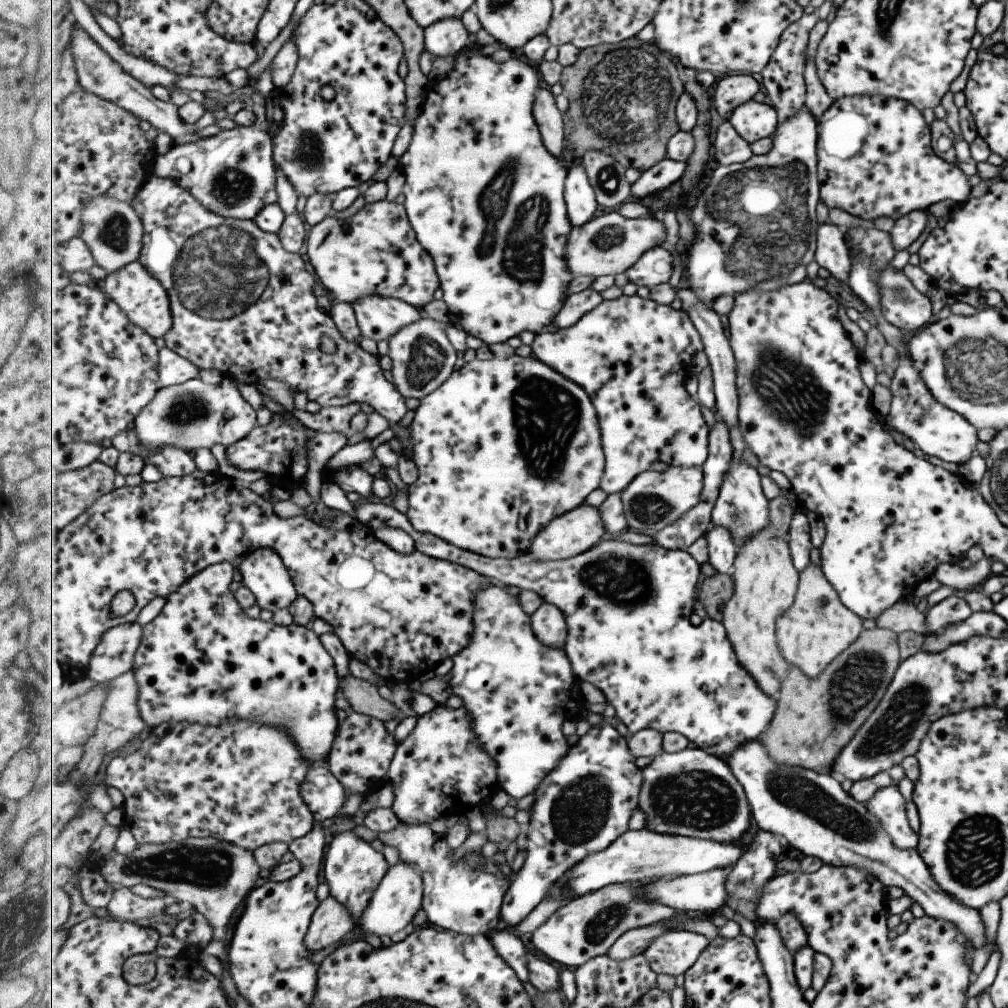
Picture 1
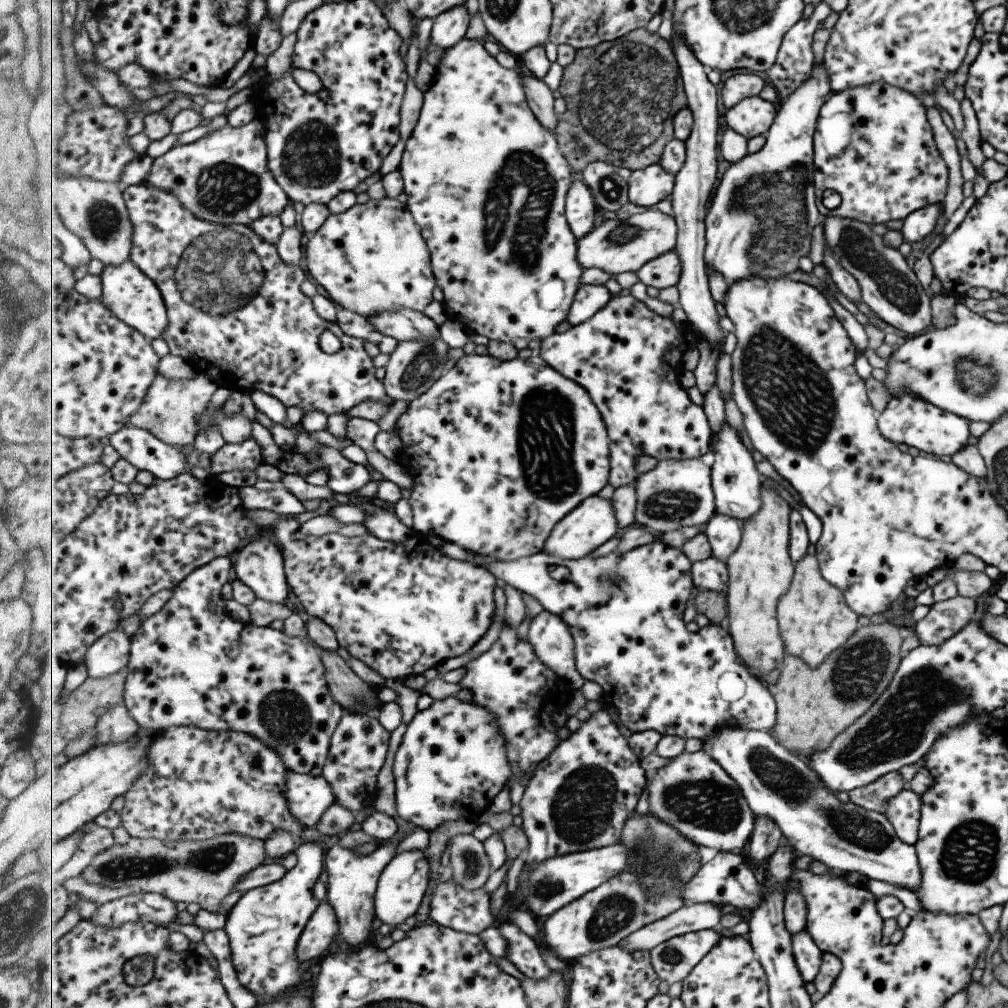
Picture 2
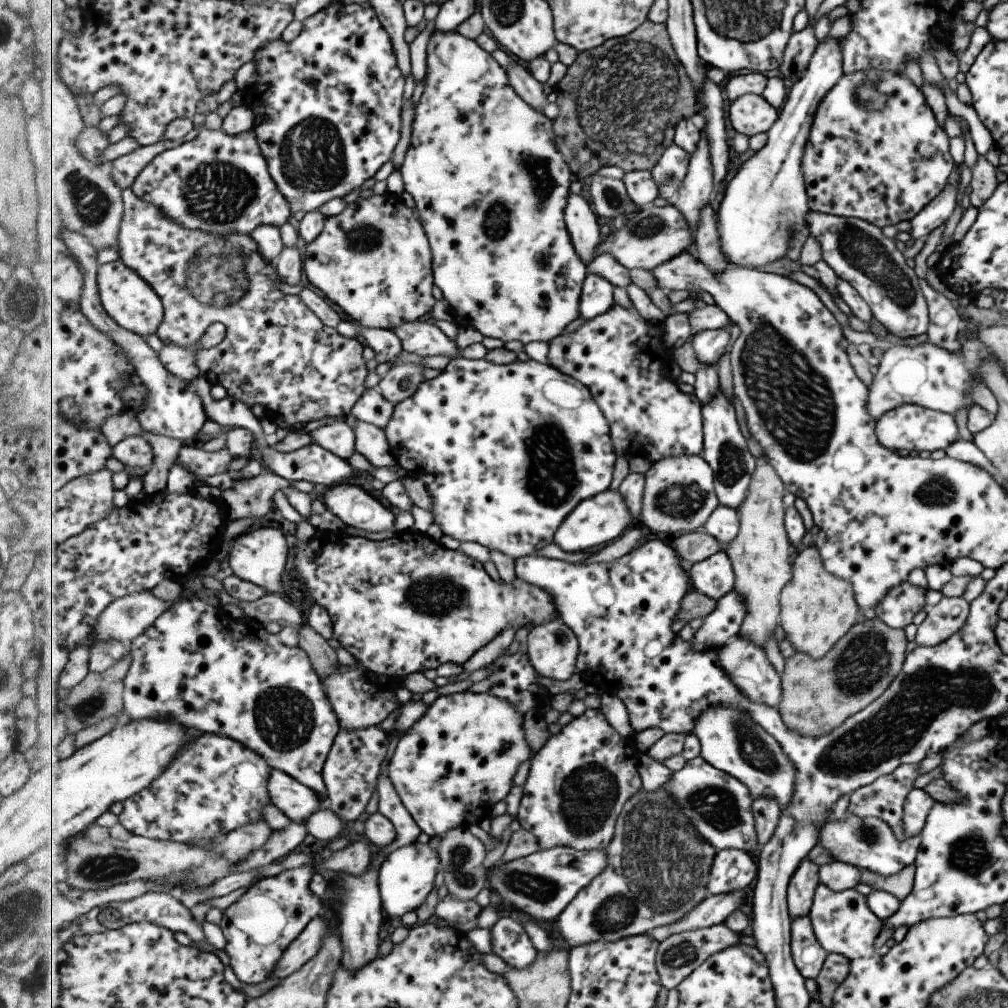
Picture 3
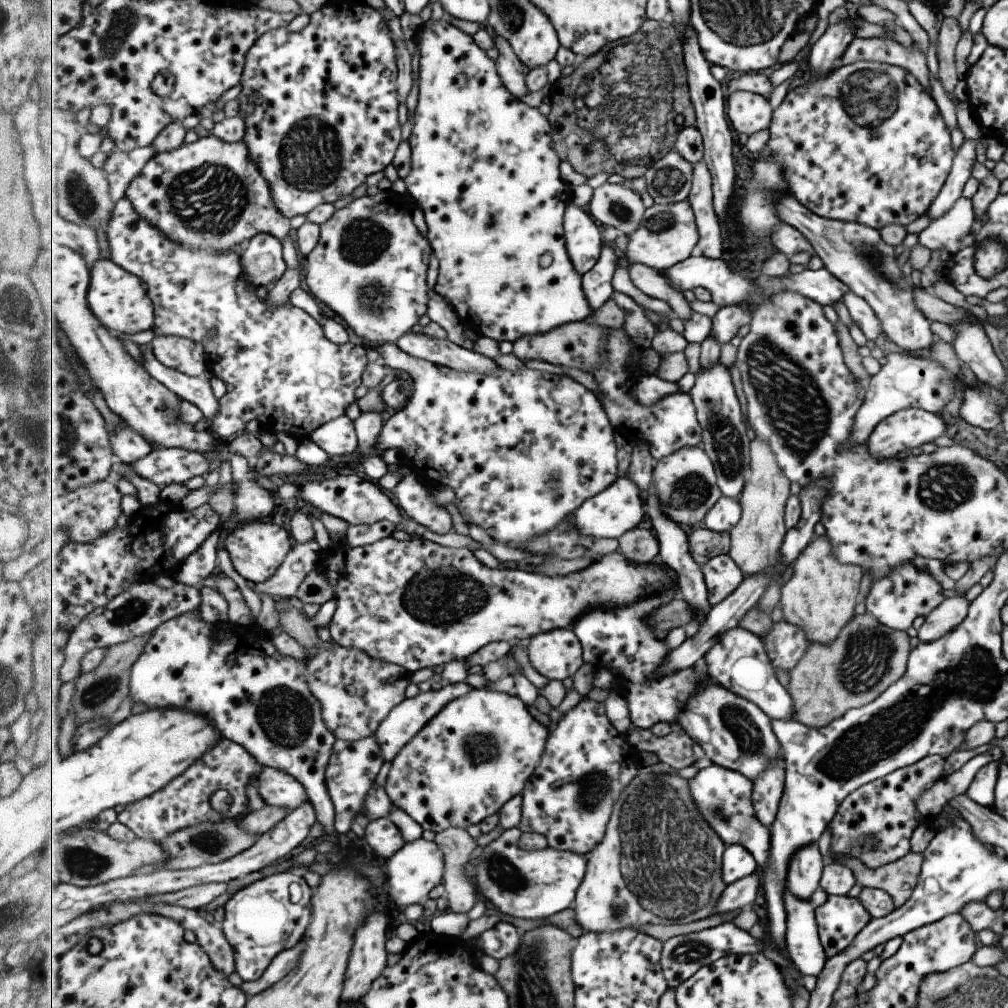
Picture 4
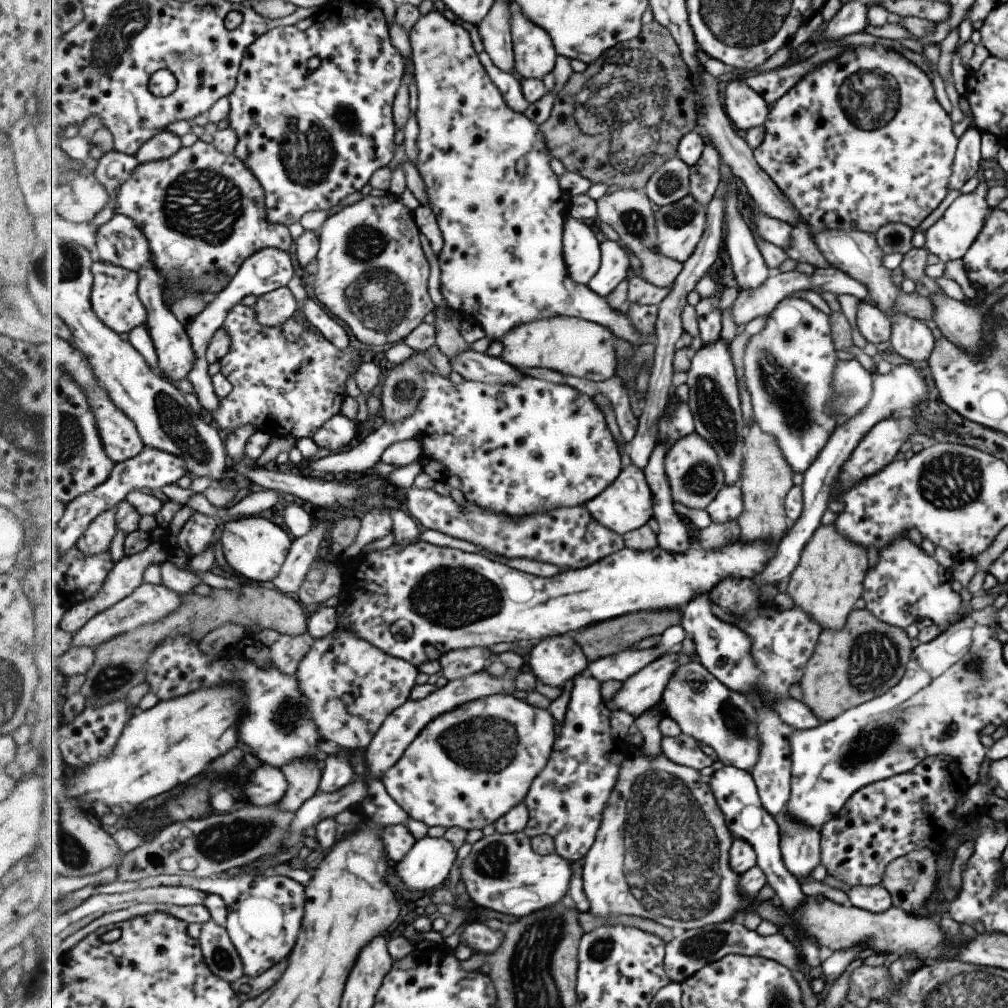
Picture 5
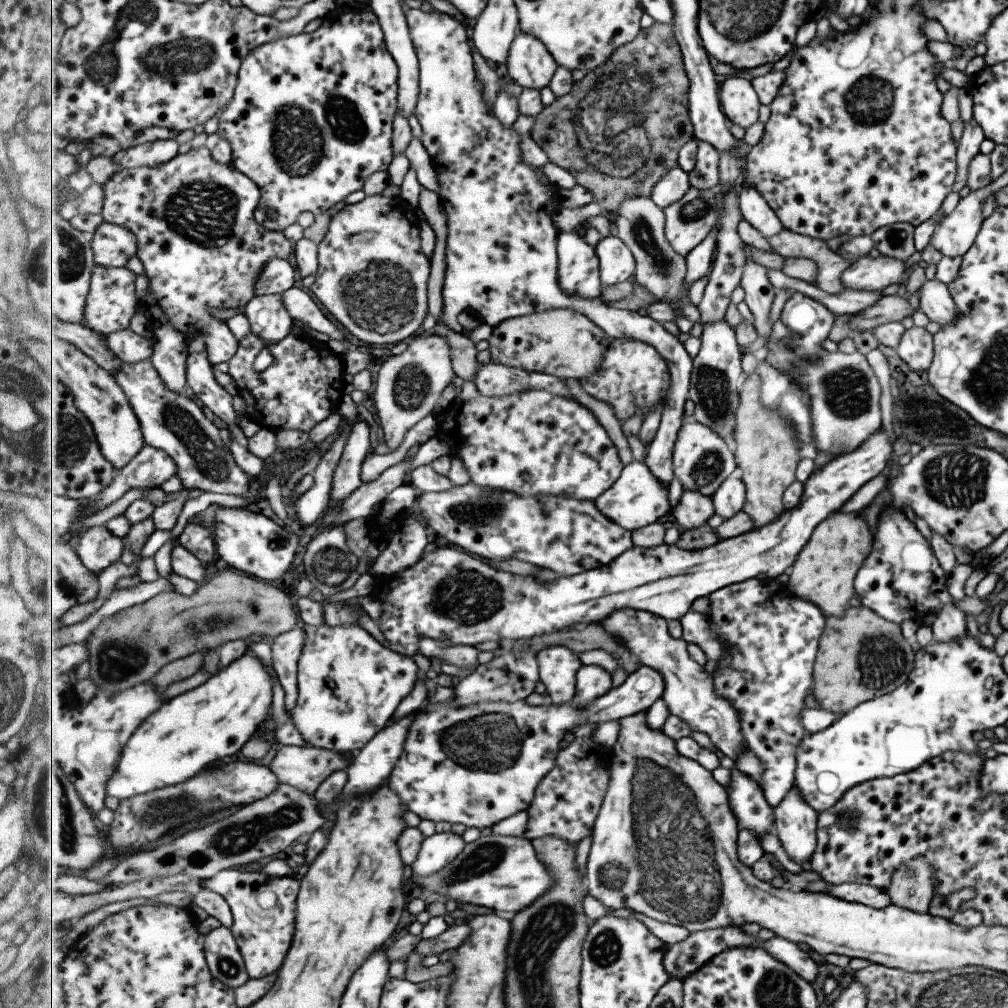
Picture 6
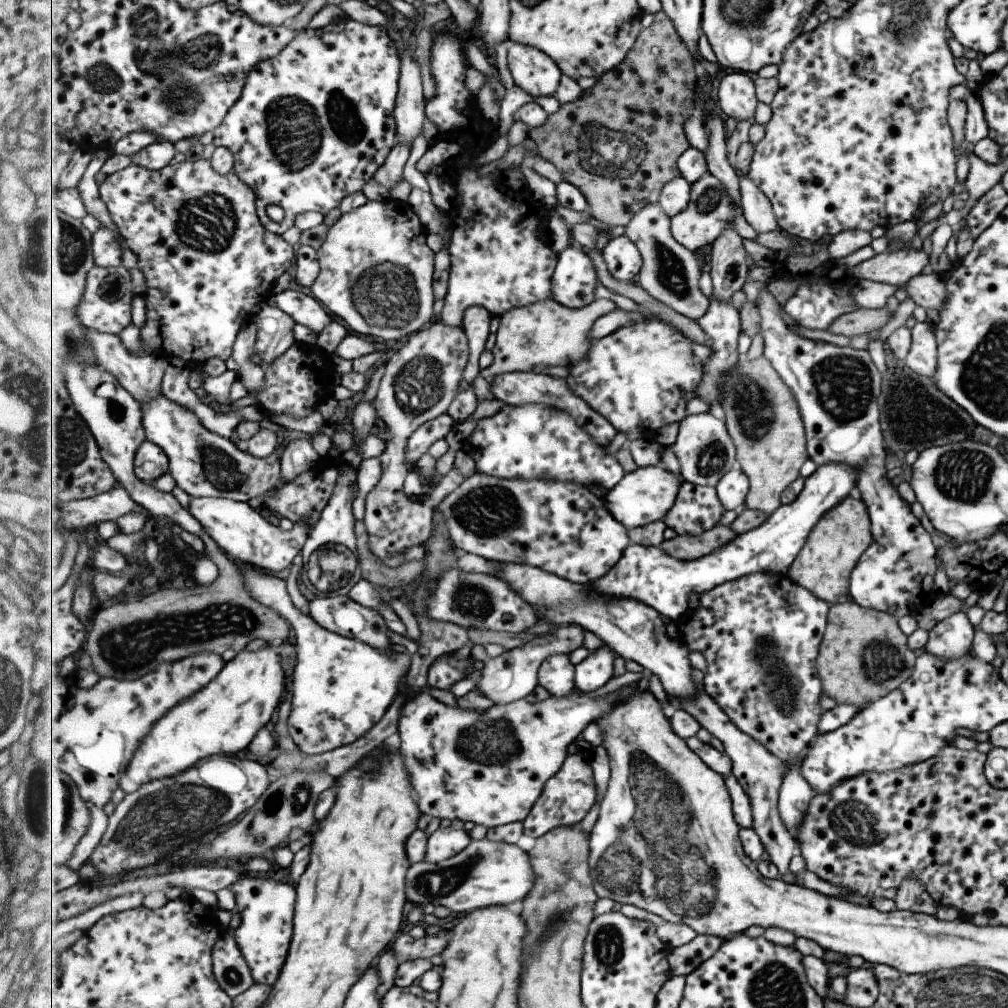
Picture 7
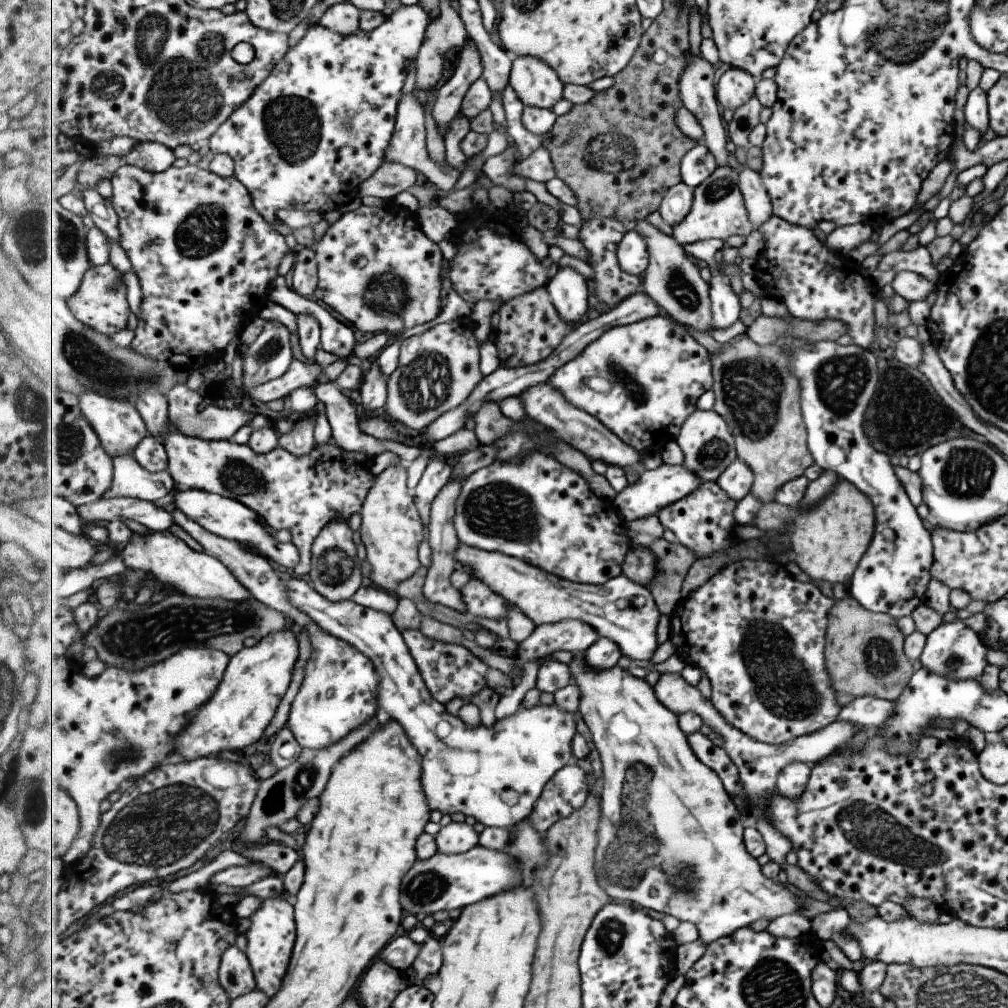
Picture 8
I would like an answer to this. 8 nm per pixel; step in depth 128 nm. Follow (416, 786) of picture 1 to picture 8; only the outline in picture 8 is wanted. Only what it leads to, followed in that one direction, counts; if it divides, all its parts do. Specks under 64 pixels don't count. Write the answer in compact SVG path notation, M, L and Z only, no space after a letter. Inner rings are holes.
M289 579L286 581L286 586L288 587L288 595L293 605L295 605L298 609L301 609L305 614L308 614L322 629L328 633L331 633L333 636L342 638L344 641L348 641L349 644L354 645L362 653L365 653L365 656L368 656L373 661L375 668L377 668L377 672L379 672L380 680L383 681L380 684L380 692L376 698L378 706L381 707L379 708L379 714L383 717L389 716L395 720L399 720L399 722L403 724L403 728L409 732L409 738L413 740L413 744L417 747L417 750L421 753L421 756L424 756L424 762L422 764L424 768L422 783L432 810L439 810L441 813L448 814L449 816L451 816L453 813L463 813L467 816L473 816L478 820L478 822L483 823L485 827L501 827L506 829L515 827L522 820L527 819L527 817L532 814L534 808L536 807L536 802L540 799L545 787L548 786L548 782L557 774L557 772L559 772L563 767L575 762L573 760L571 742L573 742L573 736L575 736L575 732L577 732L576 713L580 714L579 710L572 713L563 712L563 710L561 710L561 708L557 708L556 705L549 706L540 703L538 706L535 706L535 708L532 709L522 708L519 714L510 716L508 719L500 721L497 720L493 727L482 724L479 728L469 728L469 726L467 726L463 720L459 719L459 717L451 716L451 714L447 712L445 705L441 704L433 696L433 693L429 690L428 684L425 682L423 673L417 666L416 657L413 656L412 649L410 649L406 643L404 633L399 631L397 626L393 624L391 614L357 604L357 601L354 601L352 598L340 601L338 599L331 599L326 596L321 596L321 594L319 594L319 592L313 588L311 582L306 582L302 579ZM443 722L450 724L451 732L444 738L439 738L437 728L439 728L439 724L443 724Z

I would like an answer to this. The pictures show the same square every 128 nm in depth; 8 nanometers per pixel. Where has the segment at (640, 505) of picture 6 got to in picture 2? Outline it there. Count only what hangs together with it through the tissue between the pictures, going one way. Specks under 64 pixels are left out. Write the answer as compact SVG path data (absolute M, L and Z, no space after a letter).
M595 495L584 500L557 524L552 535L547 539L543 551L562 559L582 559L591 554L593 550L597 550L601 544L605 544L607 540L619 537L621 534L622 530L616 517L612 499Z

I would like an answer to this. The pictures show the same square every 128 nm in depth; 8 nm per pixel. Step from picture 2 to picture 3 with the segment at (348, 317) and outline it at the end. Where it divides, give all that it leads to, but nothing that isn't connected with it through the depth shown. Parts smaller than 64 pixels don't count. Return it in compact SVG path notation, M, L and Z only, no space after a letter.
M342 320L335 327L344 337L355 339L362 335L368 346L375 352L379 364L392 362L396 356L404 352L401 340L395 331L363 327L357 321Z

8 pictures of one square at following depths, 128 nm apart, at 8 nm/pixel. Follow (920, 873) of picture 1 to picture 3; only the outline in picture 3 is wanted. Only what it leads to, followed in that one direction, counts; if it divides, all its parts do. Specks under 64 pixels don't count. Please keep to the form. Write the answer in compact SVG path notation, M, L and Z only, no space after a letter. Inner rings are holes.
M709 707L696 722L693 734L701 744L699 756L715 768L736 776L751 789L755 800L760 796L773 797L778 800L782 810L793 803L797 772L795 765L780 741L755 723L747 711L737 707ZM843 813L843 817L832 822L831 814L825 824L821 826L818 834L818 843L832 854L835 861L853 865L858 869L869 869L881 876L895 875L903 867L913 866L917 848L919 848L920 836L908 836L898 841L882 820L875 817L863 817Z

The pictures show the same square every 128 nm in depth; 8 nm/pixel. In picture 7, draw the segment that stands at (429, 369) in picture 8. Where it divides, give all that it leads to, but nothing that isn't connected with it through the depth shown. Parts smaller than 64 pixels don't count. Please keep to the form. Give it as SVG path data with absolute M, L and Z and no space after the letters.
M437 319L419 332L409 335L404 345L395 350L385 363L385 372L374 403L378 416L389 430L390 440L380 456L381 480L366 498L363 521L368 530L370 549L390 569L407 566L410 562L406 559L406 551L415 545L426 544L432 535L437 506L465 479L453 466L445 476L438 478L428 499L413 501L404 491L404 484L411 470L406 459L408 440L420 426L449 412L449 406L459 394L469 361L470 344L463 326L451 326Z

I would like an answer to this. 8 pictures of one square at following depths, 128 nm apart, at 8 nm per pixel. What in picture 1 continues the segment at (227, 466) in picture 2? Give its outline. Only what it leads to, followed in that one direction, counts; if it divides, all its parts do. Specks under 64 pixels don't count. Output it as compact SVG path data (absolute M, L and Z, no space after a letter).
M275 415L269 426L257 425L249 436L239 443L227 447L228 461L244 471L258 470L268 474L272 486L291 491L306 486L308 471L308 433L307 428L294 429L284 417Z

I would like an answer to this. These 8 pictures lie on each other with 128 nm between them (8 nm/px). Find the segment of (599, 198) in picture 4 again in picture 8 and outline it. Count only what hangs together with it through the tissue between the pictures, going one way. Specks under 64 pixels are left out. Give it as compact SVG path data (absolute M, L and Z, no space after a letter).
M642 219L637 222L635 229L648 240L650 250L650 265L643 276L641 289L649 293L660 304L667 316L683 326L703 333L712 332L714 314L710 296L711 288L710 284L705 282L699 274L702 264L693 260L673 236L664 233L654 224L649 224Z

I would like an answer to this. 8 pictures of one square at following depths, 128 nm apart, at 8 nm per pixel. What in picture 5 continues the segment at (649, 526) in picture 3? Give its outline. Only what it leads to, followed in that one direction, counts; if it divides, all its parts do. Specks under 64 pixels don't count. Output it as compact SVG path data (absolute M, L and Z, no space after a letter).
M696 430L679 439L666 456L668 474L674 502L689 508L705 510L717 498L726 485L726 474L720 463L720 455L704 436Z

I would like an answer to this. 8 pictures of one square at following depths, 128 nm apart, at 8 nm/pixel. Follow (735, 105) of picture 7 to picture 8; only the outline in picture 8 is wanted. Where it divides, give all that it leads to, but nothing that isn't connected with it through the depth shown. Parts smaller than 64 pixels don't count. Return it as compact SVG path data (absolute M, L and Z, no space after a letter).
M730 67L719 79L717 98L721 108L736 111L756 94L757 78L739 67Z

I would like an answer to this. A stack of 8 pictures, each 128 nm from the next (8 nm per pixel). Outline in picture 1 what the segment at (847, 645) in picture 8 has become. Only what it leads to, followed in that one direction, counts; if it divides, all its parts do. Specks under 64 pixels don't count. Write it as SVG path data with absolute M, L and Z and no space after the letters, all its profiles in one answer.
M874 627L860 632L857 644L849 648L849 652L840 652L837 660L821 671L819 675L810 677L801 667L791 666L788 677L781 685L776 697L777 708L774 720L767 731L760 737L768 748L770 755L784 765L800 766L818 773L829 773L833 768L833 758L840 754L848 744L848 740L855 735L864 720L868 718L876 704L881 700L887 685L891 682L893 673L899 662L897 651L897 635L889 629Z

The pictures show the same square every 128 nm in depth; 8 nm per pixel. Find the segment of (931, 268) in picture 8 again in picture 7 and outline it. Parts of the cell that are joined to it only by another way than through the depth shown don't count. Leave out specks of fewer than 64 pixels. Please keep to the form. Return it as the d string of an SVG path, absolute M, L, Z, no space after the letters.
M904 248L893 252L885 251L856 264L851 270L851 279L867 279L898 287L919 274L928 262L928 254L923 249Z

